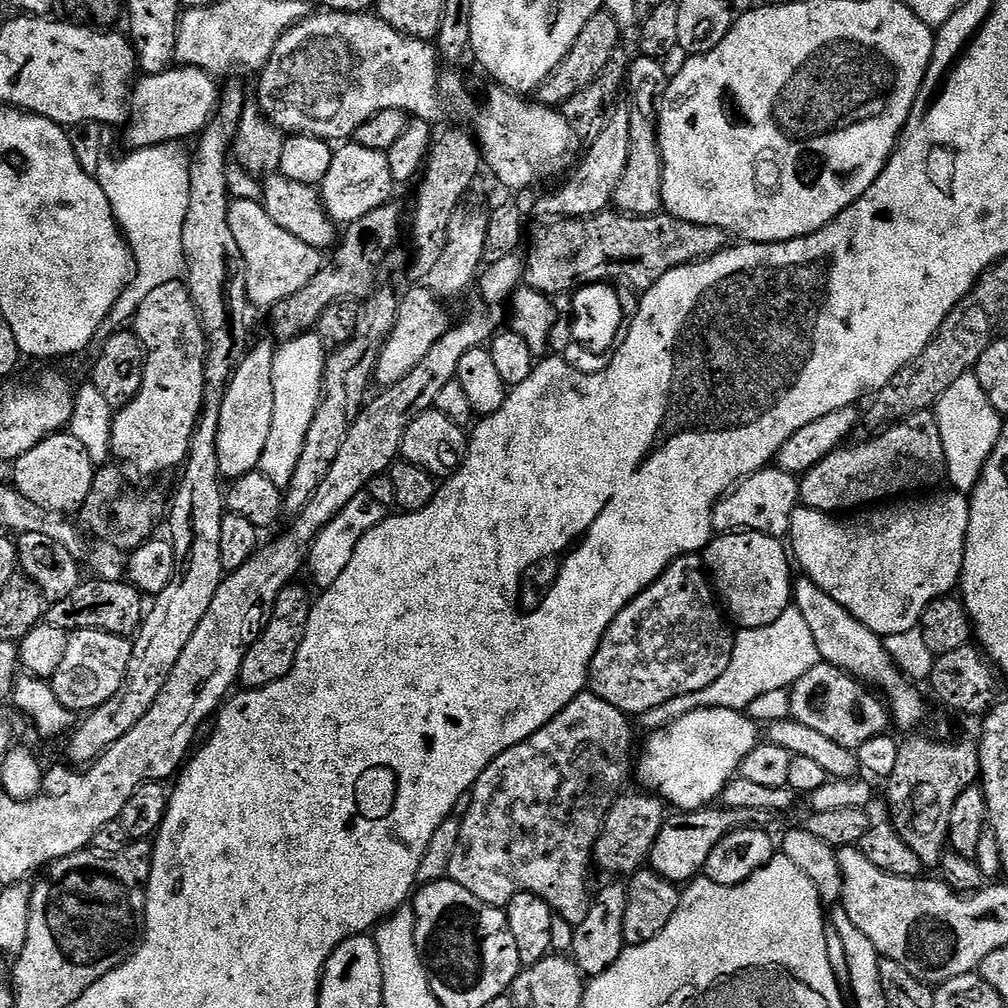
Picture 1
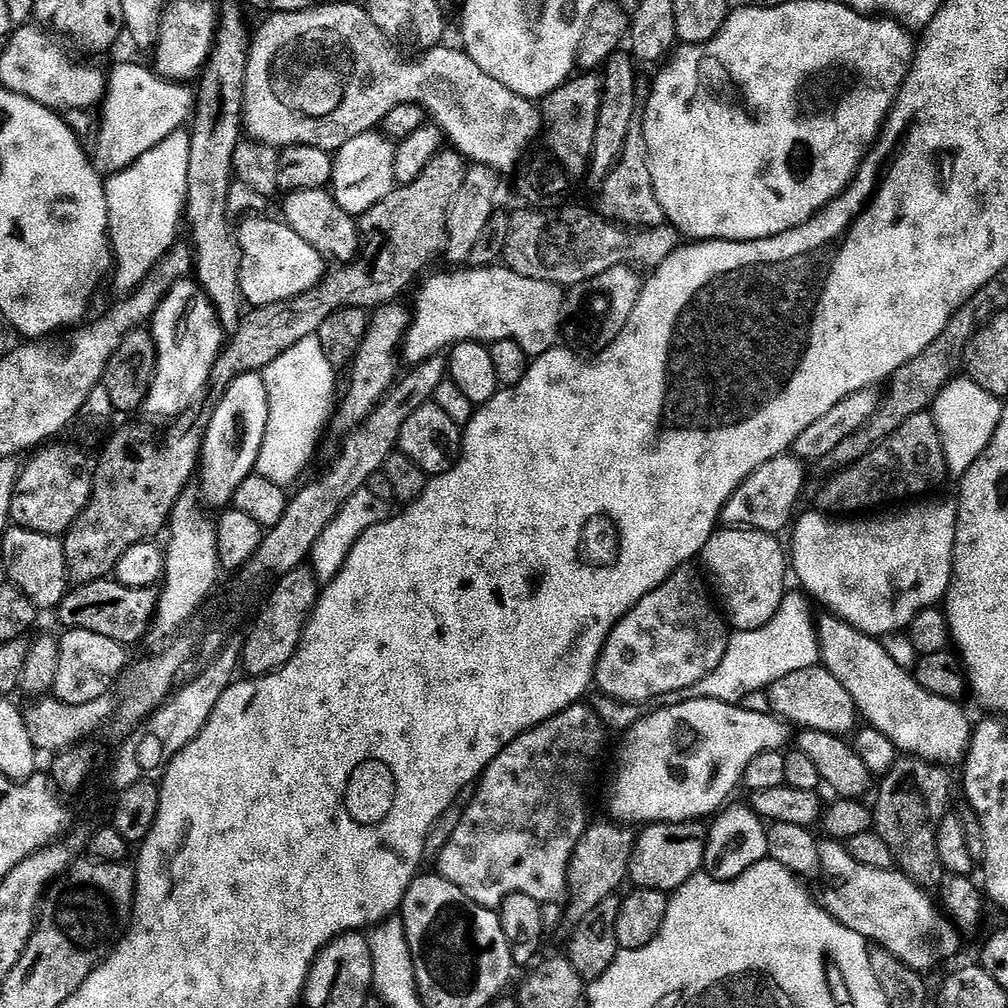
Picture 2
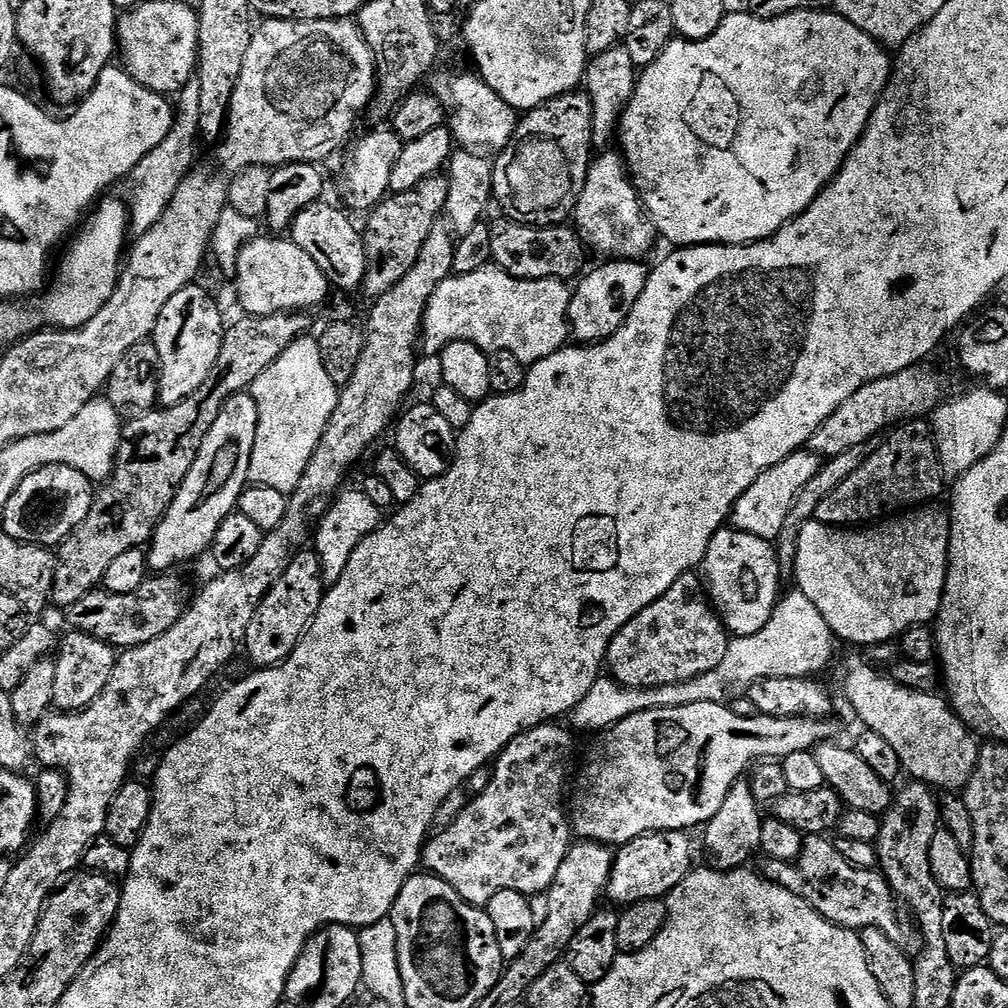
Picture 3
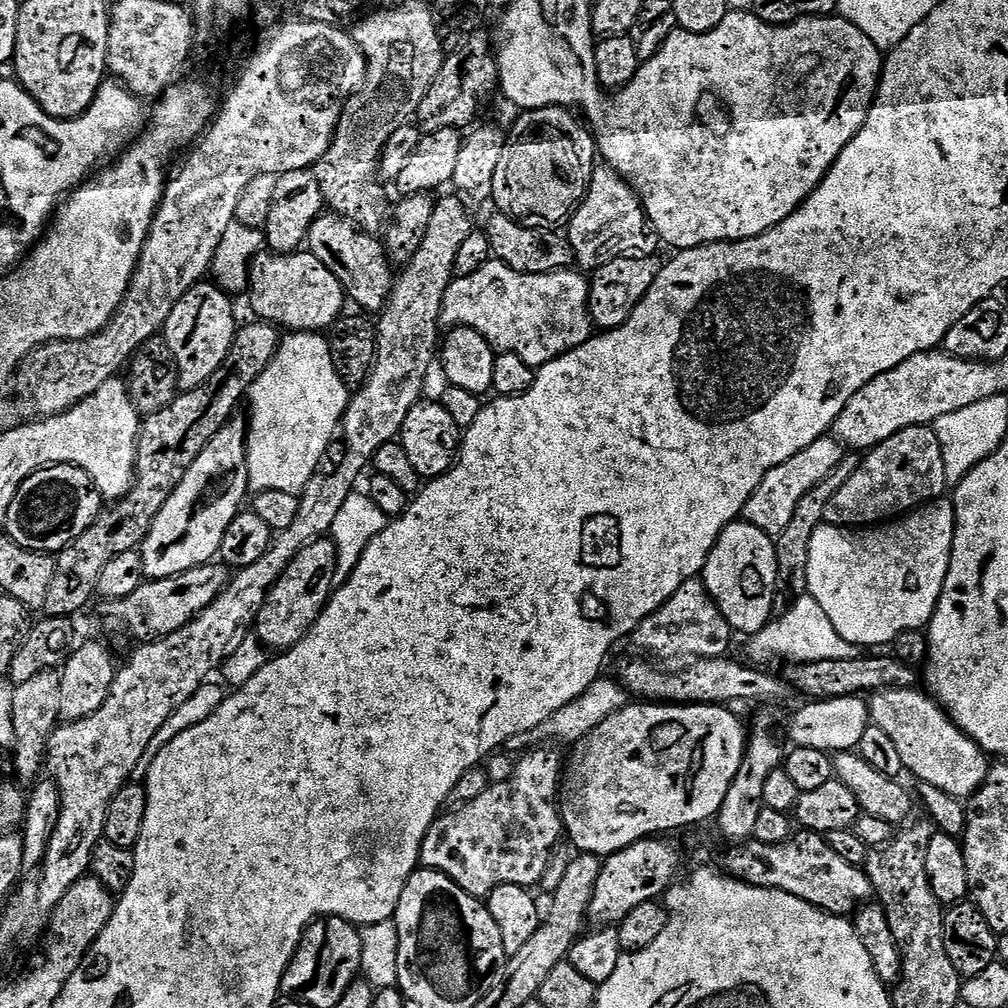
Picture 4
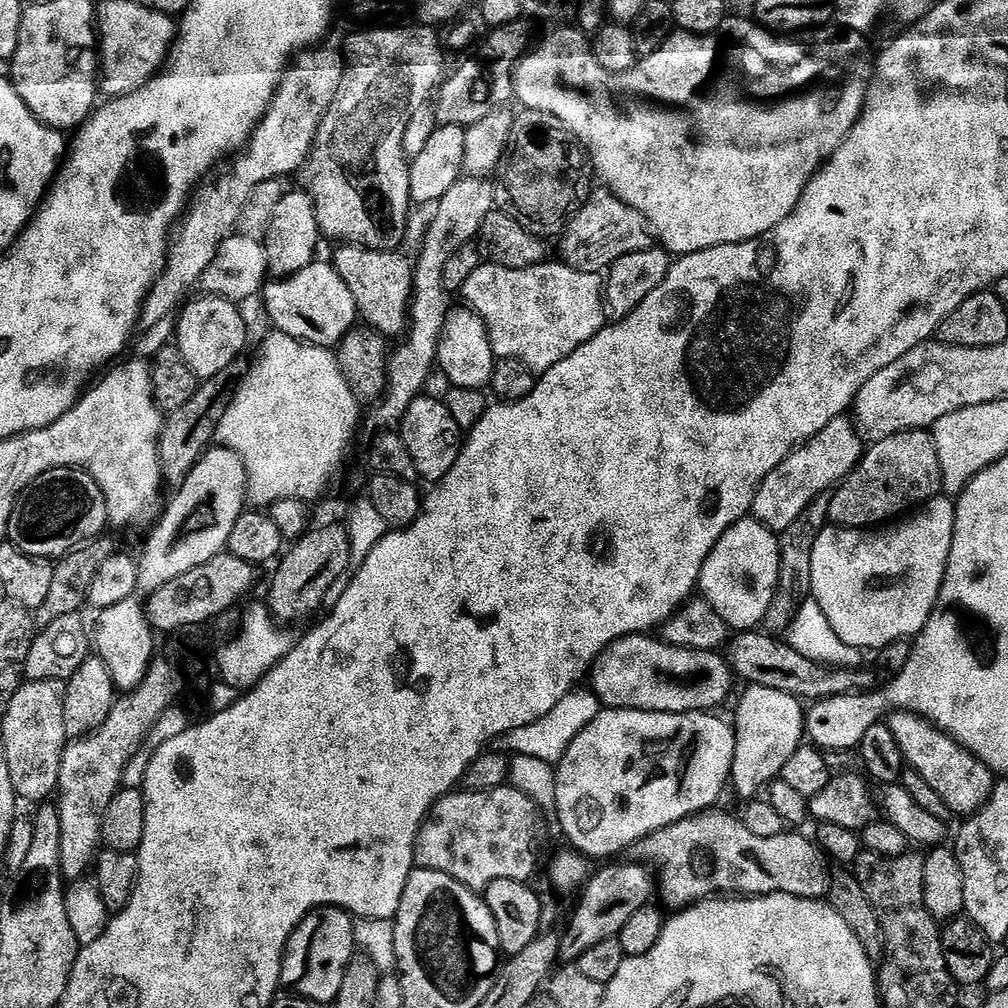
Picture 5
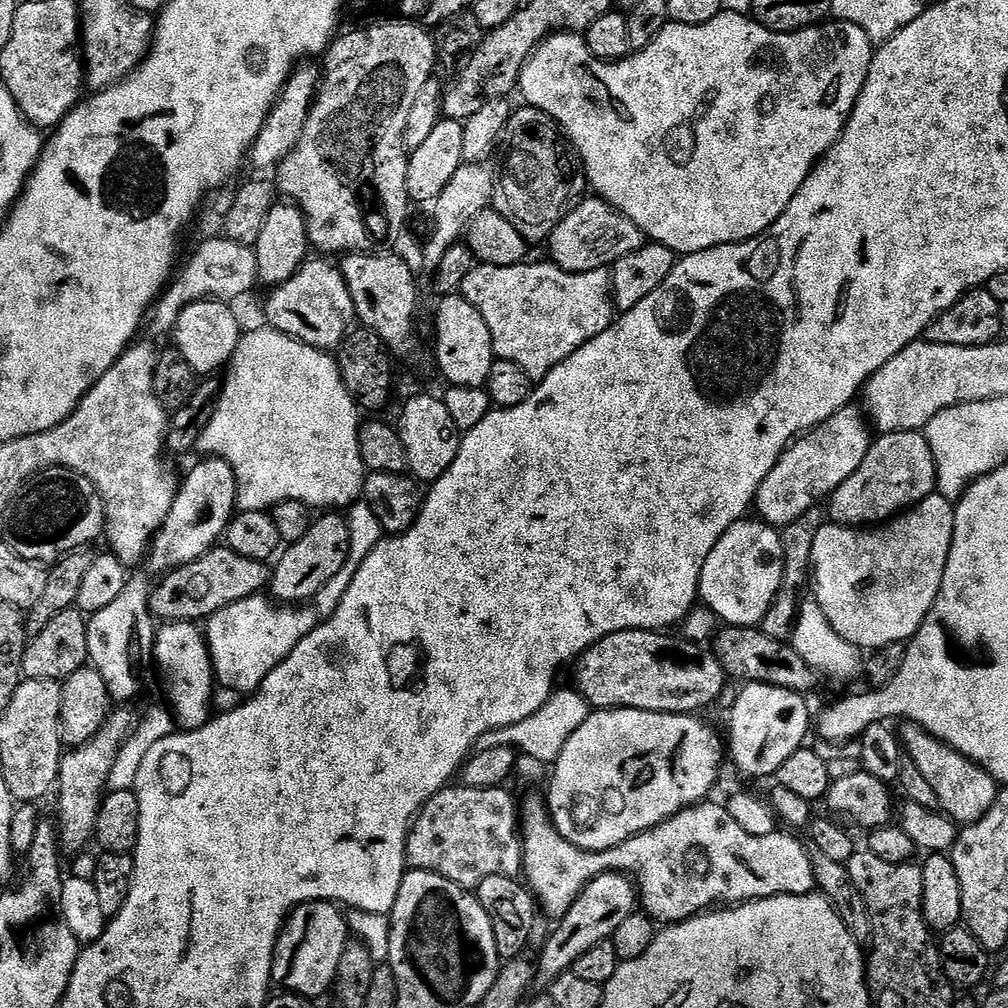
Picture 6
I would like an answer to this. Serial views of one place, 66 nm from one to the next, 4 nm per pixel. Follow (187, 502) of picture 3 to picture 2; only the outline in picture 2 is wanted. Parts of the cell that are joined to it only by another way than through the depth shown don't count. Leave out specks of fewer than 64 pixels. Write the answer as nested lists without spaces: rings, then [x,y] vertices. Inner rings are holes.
[[[245,372],[236,376],[226,394],[217,401],[216,410],[209,417],[201,448],[198,482],[203,503],[214,508],[227,507],[239,486],[255,473],[266,423],[269,421],[269,395],[261,373]]]

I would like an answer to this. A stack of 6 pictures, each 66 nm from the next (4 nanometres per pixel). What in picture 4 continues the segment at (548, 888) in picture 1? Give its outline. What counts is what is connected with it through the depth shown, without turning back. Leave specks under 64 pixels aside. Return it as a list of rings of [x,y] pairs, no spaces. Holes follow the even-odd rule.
[[[540,746],[529,751],[526,758],[512,772],[509,780],[501,784],[489,783],[487,790],[468,804],[445,811],[436,817],[420,847],[420,864],[449,876],[466,894],[486,898],[498,886],[513,884],[531,889],[544,876],[552,851],[560,836],[565,835],[564,822],[560,818],[558,797],[562,783],[562,756],[552,746]]]

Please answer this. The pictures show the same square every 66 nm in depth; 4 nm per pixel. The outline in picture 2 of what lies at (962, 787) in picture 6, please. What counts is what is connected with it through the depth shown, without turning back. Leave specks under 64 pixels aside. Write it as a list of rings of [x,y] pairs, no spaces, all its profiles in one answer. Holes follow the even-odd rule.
[[[839,616],[819,617],[818,635],[823,668],[846,686],[846,694],[854,698],[857,713],[863,719],[865,716],[871,727],[886,734],[886,738],[894,742],[897,753],[928,764],[964,764],[968,747],[972,745],[974,724],[968,721],[959,703],[922,690],[915,675],[898,666],[877,637],[858,631]]]

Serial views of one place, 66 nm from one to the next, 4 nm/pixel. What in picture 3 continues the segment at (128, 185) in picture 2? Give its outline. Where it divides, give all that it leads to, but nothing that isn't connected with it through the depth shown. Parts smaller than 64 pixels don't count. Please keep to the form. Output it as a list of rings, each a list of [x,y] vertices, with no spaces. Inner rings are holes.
[[[195,76],[178,94],[170,134],[143,159],[139,166],[142,176],[130,208],[130,222],[135,233],[146,233],[160,221],[177,189],[193,169],[196,158],[196,140],[199,141],[200,138],[201,106],[202,80]]]

